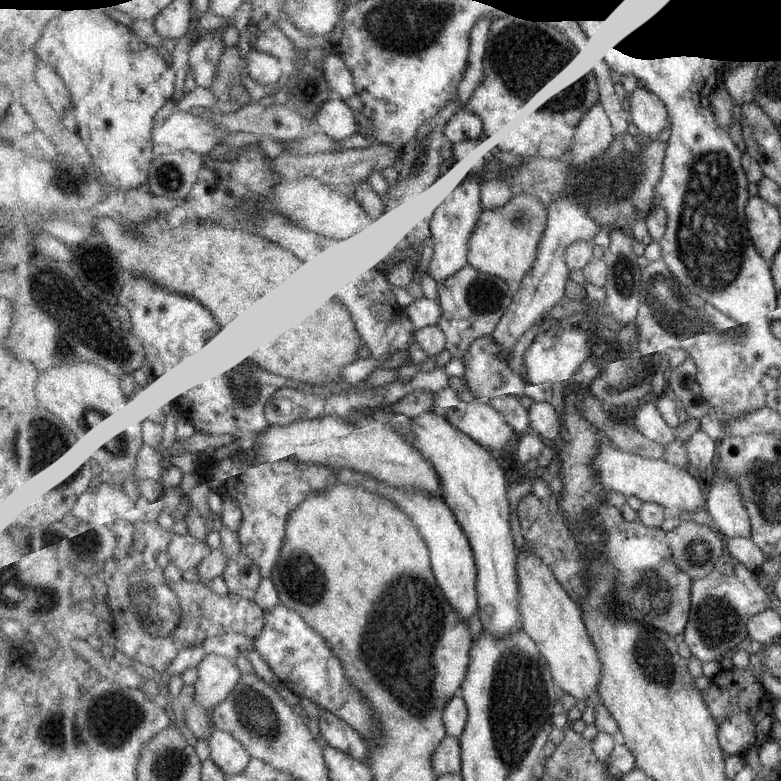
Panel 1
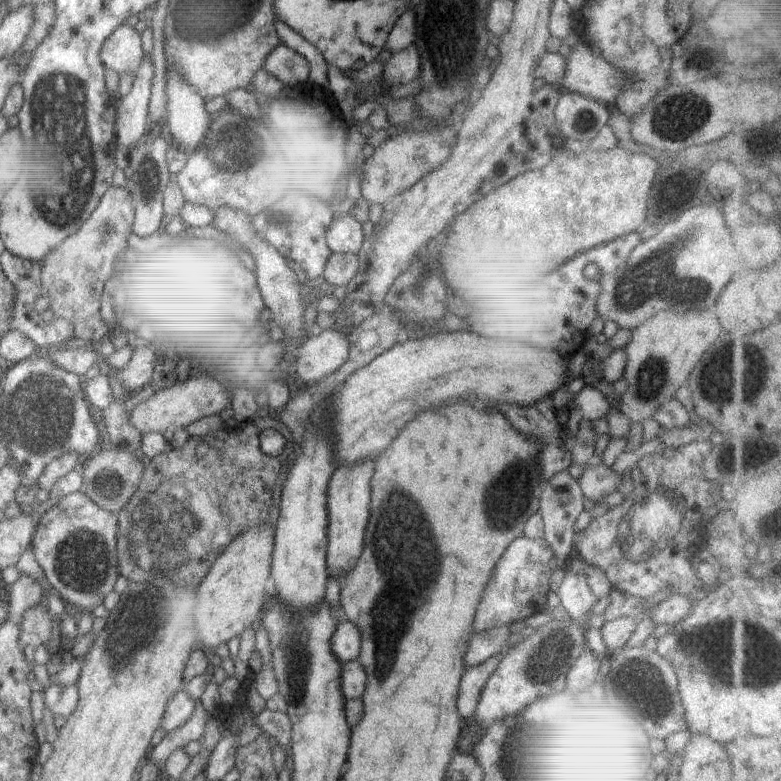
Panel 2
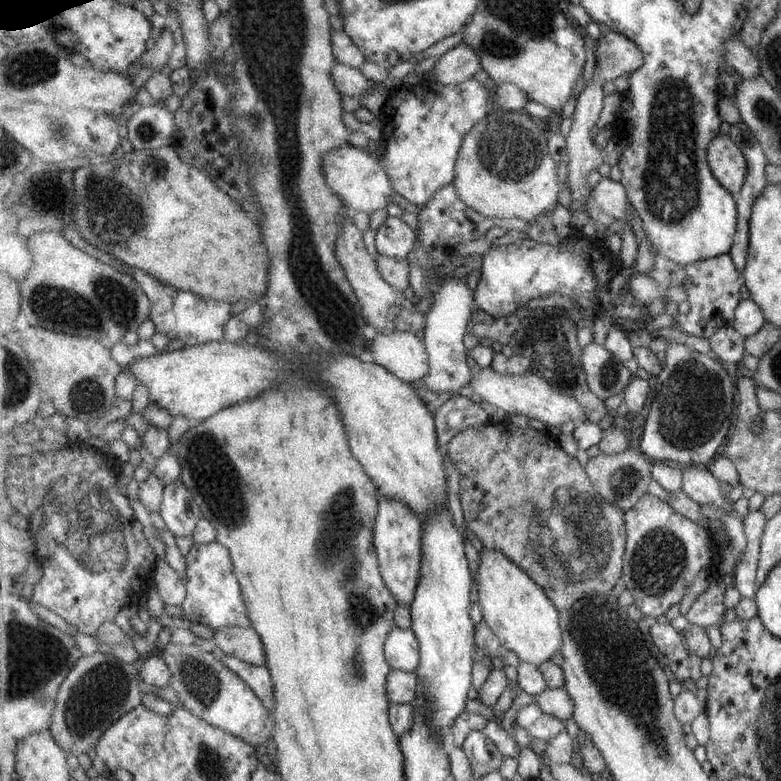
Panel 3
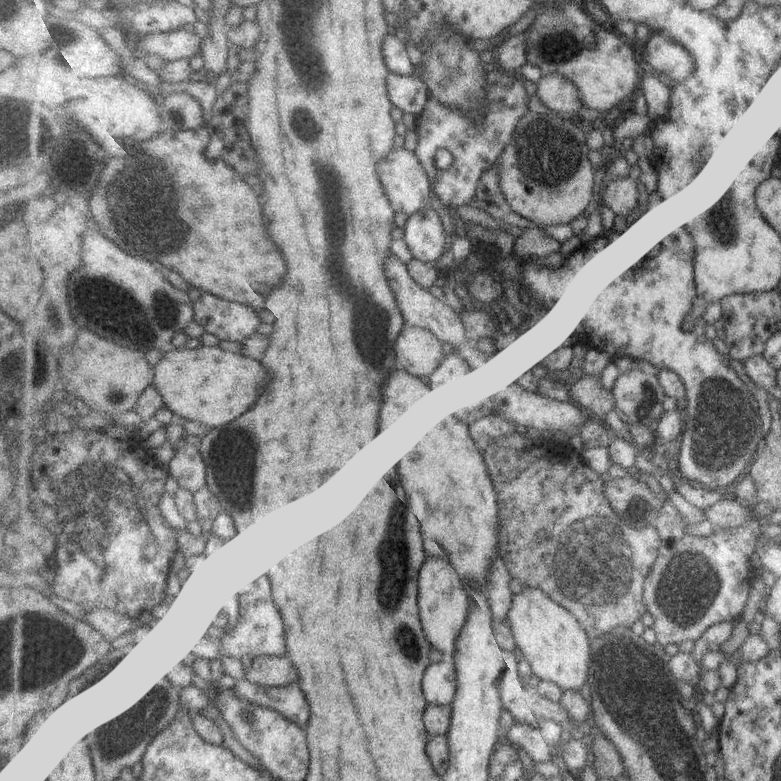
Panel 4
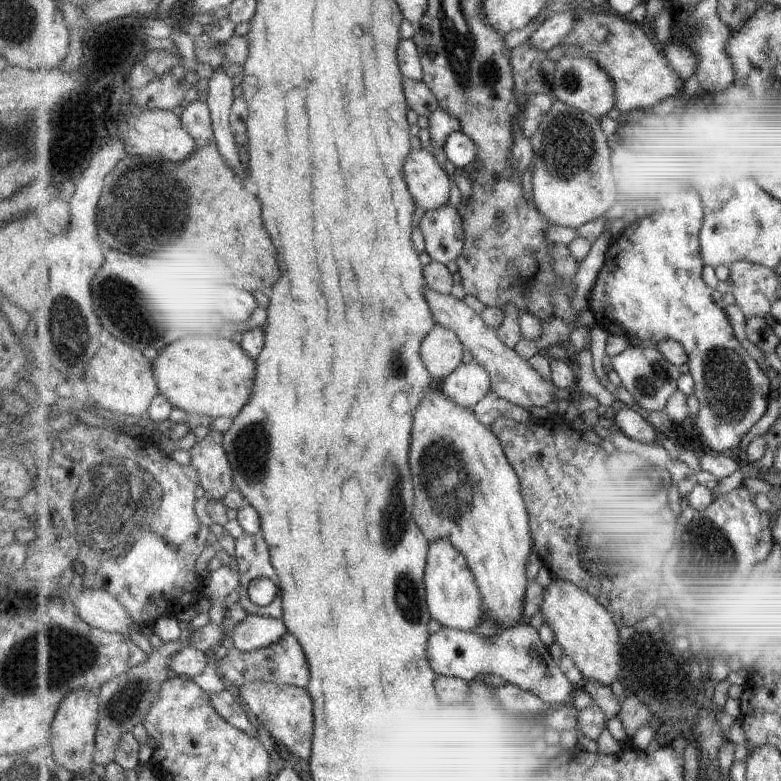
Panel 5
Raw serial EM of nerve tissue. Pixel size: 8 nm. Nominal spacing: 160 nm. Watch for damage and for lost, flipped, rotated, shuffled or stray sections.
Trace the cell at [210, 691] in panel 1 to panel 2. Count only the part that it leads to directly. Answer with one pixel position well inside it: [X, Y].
[575, 597]

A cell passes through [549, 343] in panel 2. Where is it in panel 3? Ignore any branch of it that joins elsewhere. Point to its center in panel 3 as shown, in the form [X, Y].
[182, 315]

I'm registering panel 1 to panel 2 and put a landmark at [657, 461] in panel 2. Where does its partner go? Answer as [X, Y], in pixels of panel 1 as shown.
[145, 531]

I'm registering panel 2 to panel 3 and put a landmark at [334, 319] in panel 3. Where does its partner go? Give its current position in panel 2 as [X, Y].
[401, 313]

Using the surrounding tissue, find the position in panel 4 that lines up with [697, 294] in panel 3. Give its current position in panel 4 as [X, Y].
[736, 324]

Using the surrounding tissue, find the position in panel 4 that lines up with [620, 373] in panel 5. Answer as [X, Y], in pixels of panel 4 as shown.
[612, 400]

